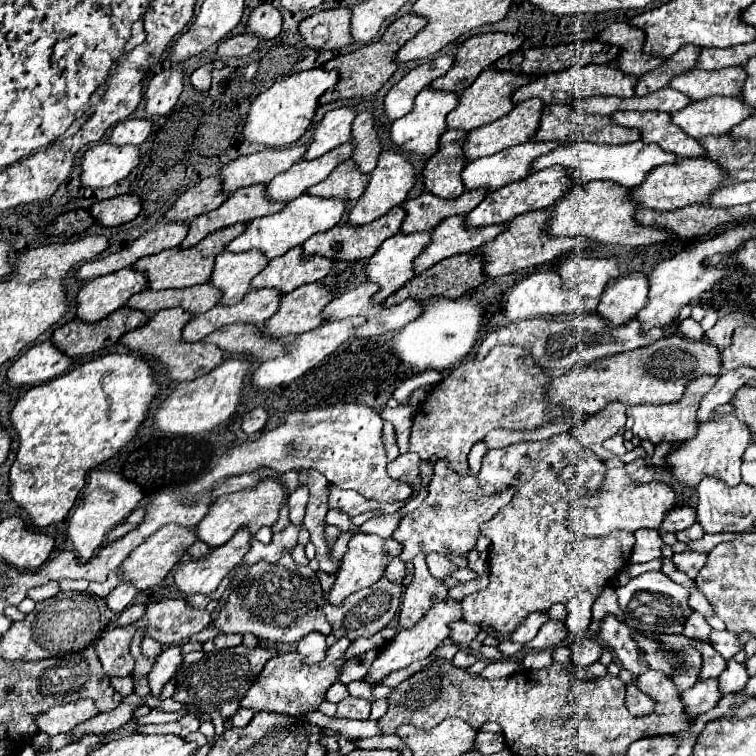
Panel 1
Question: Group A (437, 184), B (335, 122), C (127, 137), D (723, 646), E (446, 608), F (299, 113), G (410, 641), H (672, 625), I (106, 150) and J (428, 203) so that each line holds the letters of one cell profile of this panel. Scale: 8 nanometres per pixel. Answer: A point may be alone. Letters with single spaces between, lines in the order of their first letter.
A
B
C
D
E G
F
H
I
J

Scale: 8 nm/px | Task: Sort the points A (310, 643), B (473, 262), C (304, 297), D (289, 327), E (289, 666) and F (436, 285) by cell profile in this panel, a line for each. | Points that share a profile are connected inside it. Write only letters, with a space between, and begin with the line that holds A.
A
B F
C D
E

